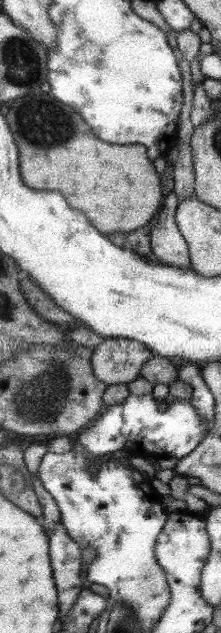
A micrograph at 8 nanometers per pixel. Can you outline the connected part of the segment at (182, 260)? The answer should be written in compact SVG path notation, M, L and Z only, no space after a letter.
M172 190L164 199L164 210L158 214L158 223L150 232L152 257L162 264L190 270L188 243L176 224L178 197Z

